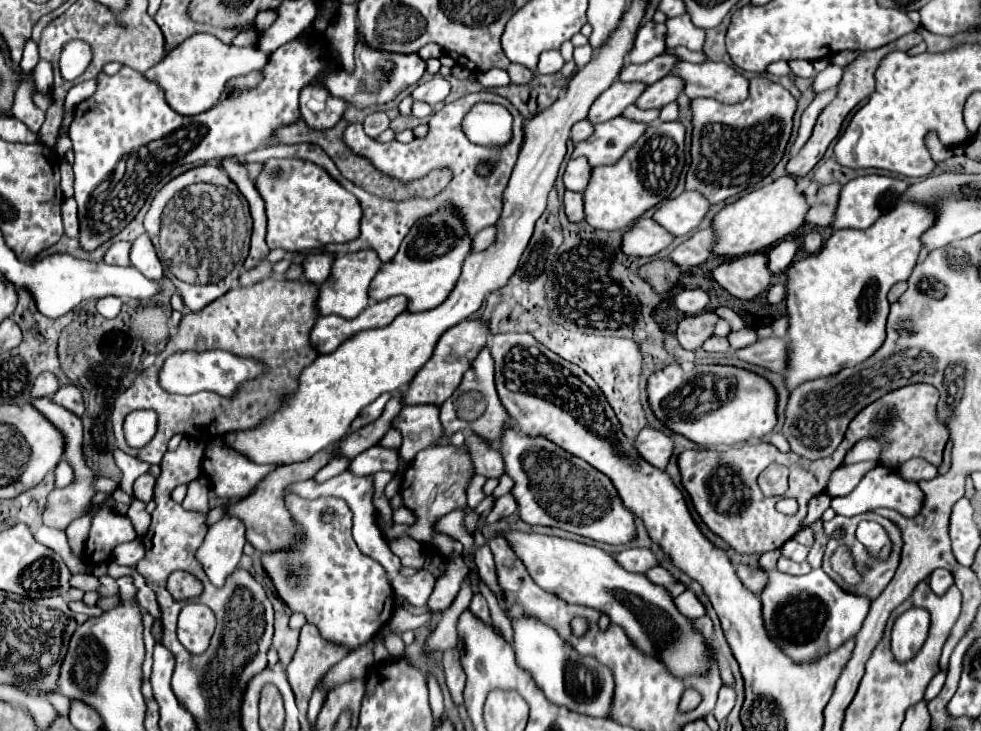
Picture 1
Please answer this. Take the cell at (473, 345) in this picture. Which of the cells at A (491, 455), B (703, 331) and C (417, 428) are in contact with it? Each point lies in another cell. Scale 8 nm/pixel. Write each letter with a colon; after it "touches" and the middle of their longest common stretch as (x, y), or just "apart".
A: apart
B: apart
C: touches (422, 404)

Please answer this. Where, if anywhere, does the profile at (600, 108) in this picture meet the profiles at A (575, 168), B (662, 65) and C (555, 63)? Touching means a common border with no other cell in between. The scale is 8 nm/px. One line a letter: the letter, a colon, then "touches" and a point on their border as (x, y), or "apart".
A: apart
B: touches (633, 81)
C: apart

